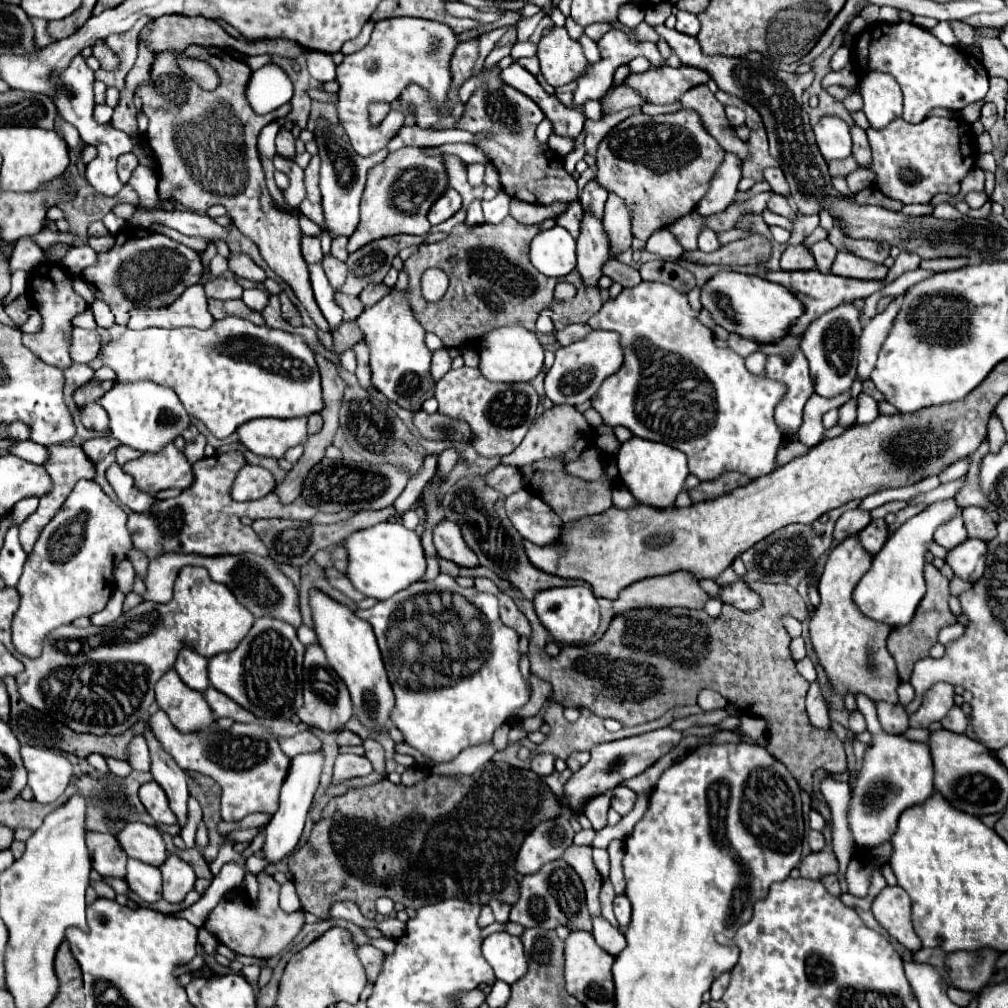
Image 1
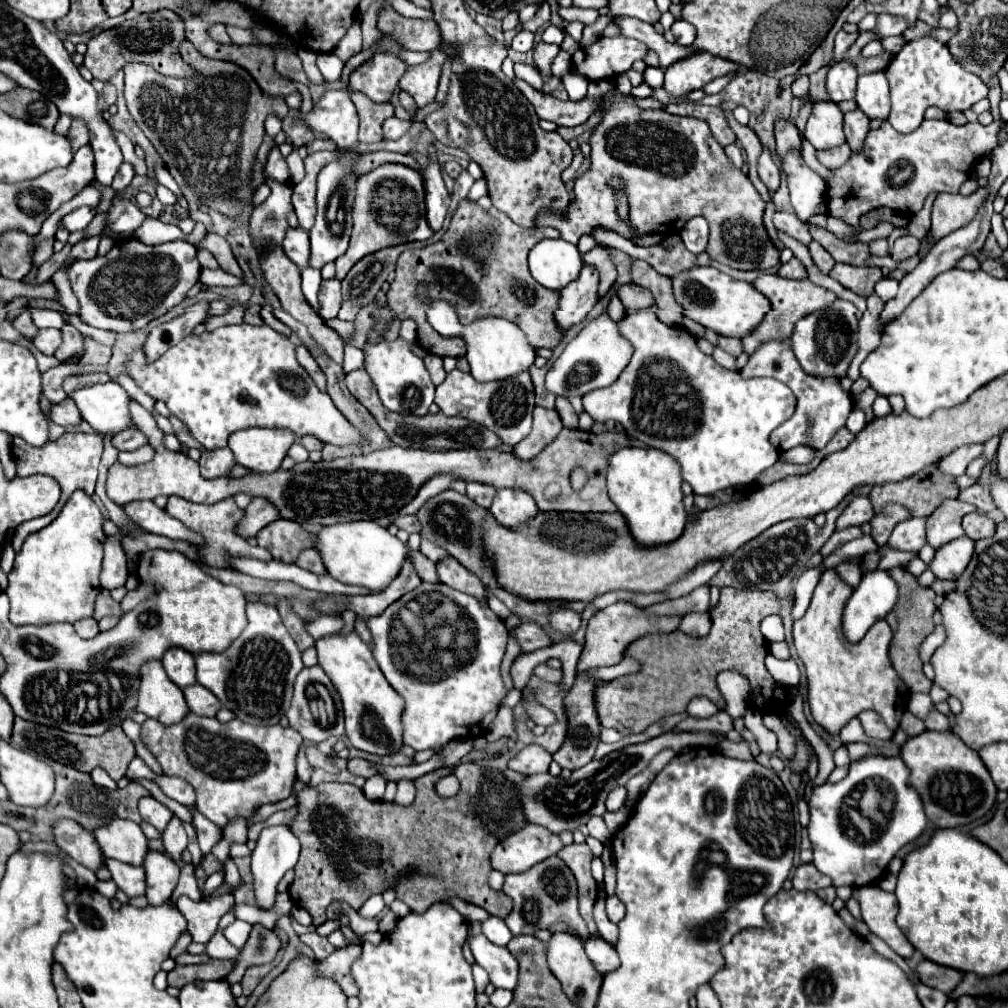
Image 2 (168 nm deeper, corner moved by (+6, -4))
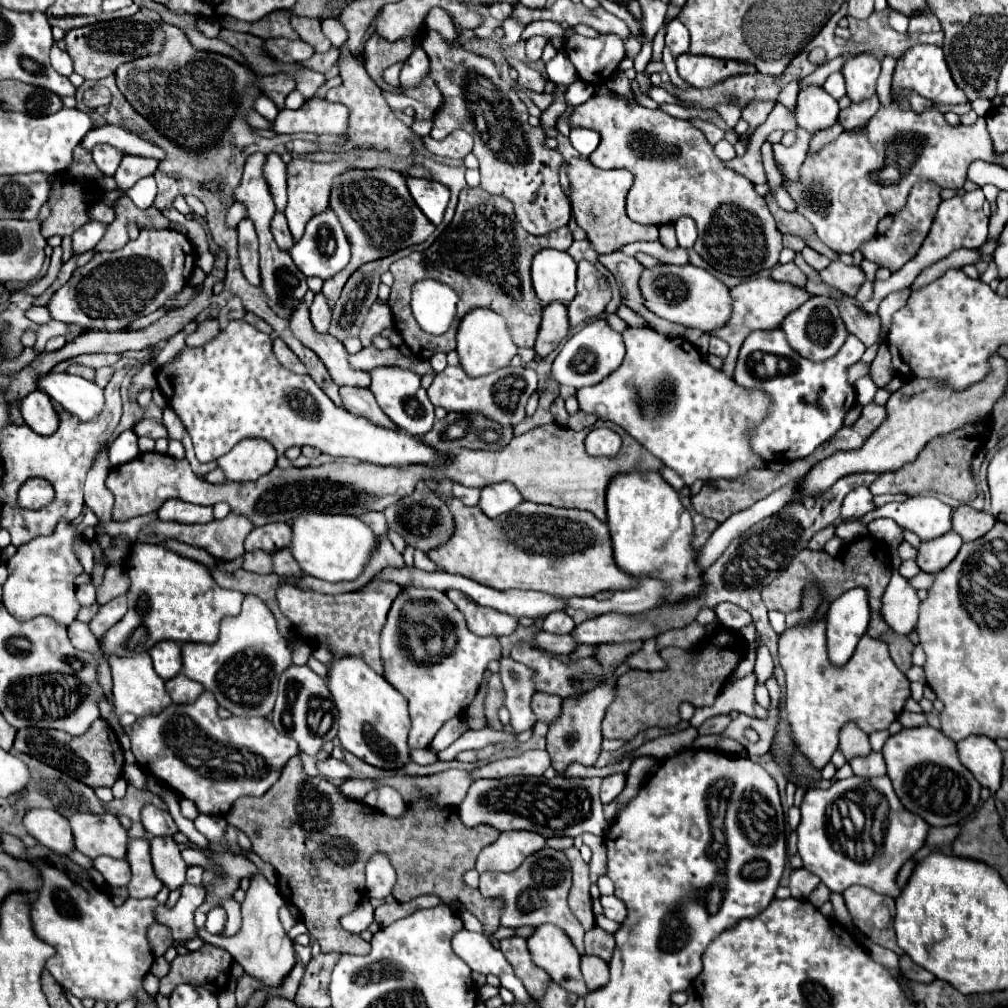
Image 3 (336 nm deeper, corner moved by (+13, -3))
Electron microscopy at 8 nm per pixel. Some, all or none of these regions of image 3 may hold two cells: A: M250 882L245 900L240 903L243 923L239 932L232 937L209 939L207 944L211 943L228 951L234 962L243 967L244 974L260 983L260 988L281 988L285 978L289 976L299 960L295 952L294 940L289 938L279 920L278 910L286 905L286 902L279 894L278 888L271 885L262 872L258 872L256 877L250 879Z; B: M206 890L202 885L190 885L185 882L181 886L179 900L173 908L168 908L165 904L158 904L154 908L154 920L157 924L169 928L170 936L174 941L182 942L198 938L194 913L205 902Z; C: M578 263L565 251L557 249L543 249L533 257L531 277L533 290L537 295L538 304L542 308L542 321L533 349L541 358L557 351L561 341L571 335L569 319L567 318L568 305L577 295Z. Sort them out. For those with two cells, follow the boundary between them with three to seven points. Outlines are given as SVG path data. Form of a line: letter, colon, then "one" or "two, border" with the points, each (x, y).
A: one
B: one
C: two, border (567, 306), (556, 302), (542, 308)

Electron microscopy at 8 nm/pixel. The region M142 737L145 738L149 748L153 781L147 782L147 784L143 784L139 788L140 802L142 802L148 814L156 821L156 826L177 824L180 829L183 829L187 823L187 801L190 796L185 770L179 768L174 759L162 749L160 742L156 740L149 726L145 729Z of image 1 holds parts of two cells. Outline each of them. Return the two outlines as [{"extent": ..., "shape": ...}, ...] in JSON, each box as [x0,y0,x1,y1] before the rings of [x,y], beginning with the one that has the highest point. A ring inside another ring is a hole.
[{"extent":[142,726,190,829],"shape":[[[149,726],[142,737],[145,738],[149,748],[153,781],[164,790],[170,808],[176,815],[176,824],[183,829],[187,823],[187,801],[190,796],[185,770],[179,768],[174,759],[162,749]]]},{"extent":[139,781,176,826],"shape":[[[156,781],[143,784],[139,788],[139,798],[148,814],[156,821],[156,826],[176,824],[176,815],[170,808],[164,790]]]}]

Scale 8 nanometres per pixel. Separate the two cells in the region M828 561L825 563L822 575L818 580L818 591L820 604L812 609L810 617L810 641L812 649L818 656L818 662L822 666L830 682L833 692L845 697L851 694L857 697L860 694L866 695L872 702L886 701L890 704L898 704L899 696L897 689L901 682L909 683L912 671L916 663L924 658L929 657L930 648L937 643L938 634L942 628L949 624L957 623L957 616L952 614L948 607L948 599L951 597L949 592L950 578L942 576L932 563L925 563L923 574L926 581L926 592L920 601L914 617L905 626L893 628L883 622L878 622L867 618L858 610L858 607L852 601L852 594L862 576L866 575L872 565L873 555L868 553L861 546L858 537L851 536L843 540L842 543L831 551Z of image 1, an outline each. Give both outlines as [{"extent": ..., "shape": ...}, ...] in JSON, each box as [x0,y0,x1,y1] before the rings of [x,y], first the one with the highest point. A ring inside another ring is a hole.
[{"extent":[809,535,901,704],"shape":[[[856,535],[846,538],[830,552],[817,585],[820,604],[809,615],[812,649],[835,694],[841,697],[862,694],[875,703],[898,704],[897,689],[901,681],[894,659],[887,650],[888,635],[893,627],[867,618],[852,601],[856,585],[872,565],[873,555],[861,546]]]},{"extent":[887,563,957,683],"shape":[[[925,563],[924,580],[926,581],[926,592],[920,601],[914,617],[905,626],[897,626],[892,629],[887,639],[887,650],[897,667],[897,674],[901,682],[909,683],[912,671],[916,663],[929,657],[930,648],[937,643],[938,634],[942,628],[949,624],[957,623],[957,616],[952,614],[948,607],[948,599],[951,597],[949,592],[950,578],[942,576],[932,563]]]}]

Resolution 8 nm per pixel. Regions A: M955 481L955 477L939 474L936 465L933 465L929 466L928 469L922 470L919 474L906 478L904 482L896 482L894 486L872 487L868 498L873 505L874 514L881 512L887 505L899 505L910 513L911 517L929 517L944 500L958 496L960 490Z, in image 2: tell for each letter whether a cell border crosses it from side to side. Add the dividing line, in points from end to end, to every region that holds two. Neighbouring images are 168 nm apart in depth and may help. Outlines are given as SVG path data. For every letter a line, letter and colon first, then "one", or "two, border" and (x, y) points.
A: one

